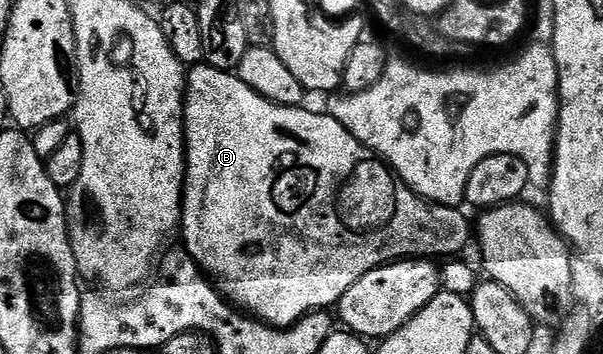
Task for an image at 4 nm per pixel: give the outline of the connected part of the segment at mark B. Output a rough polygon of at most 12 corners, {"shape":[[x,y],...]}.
{"shape":[[186,72],[182,246],[268,327],[455,257],[330,113]]}

